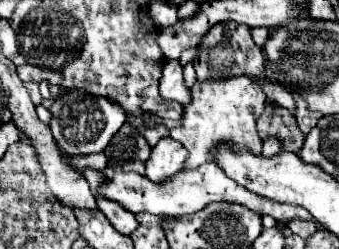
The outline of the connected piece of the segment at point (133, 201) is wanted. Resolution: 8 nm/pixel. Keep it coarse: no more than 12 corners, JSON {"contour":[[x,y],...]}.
{"contour":[[214,161],[160,183],[102,169],[108,193],[130,213],[192,215],[230,201],[276,221],[312,221],[228,179]]}

